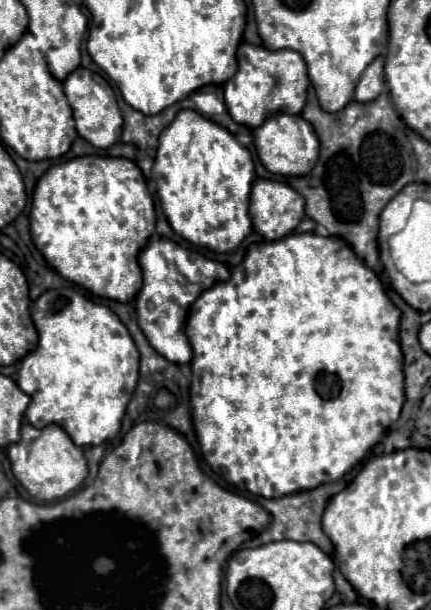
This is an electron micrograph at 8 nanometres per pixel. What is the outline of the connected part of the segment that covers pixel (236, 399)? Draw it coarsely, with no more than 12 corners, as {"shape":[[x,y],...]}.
{"shape":[[339,237],[249,247],[185,333],[201,453],[283,497],[399,419],[401,311]]}

